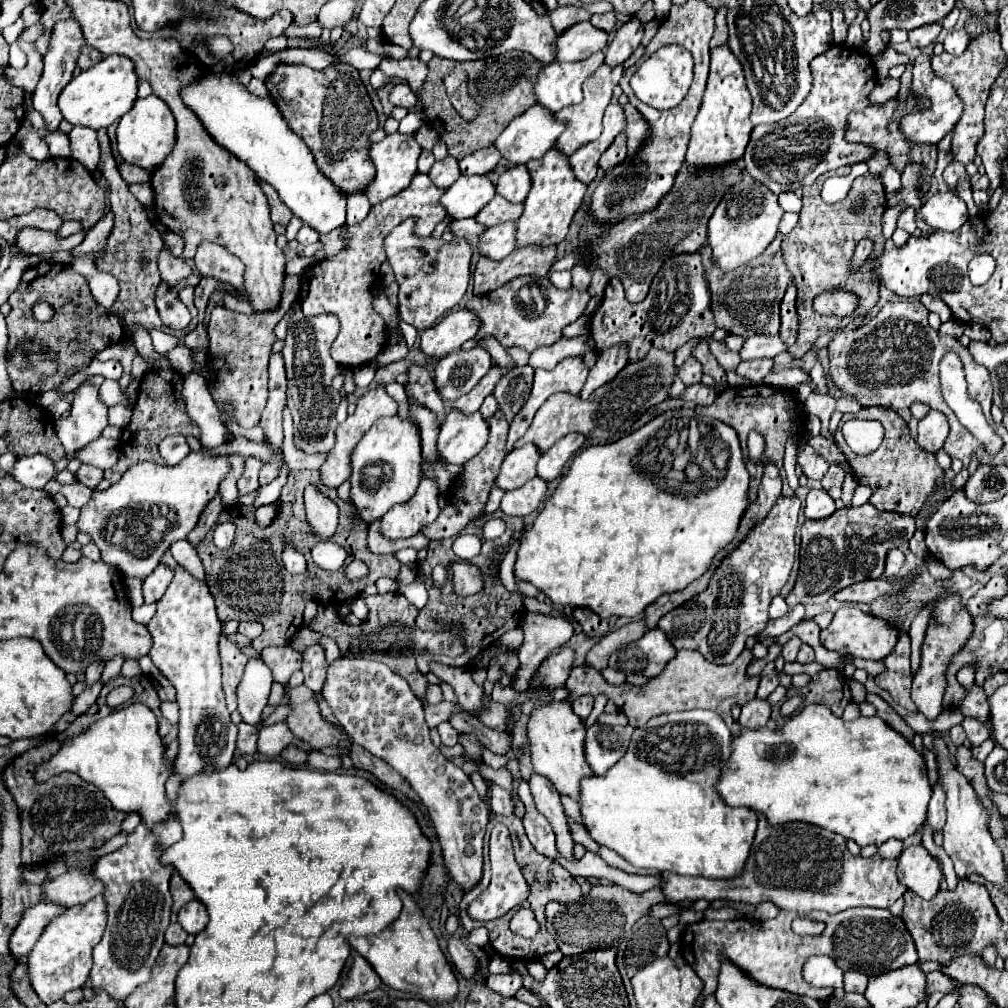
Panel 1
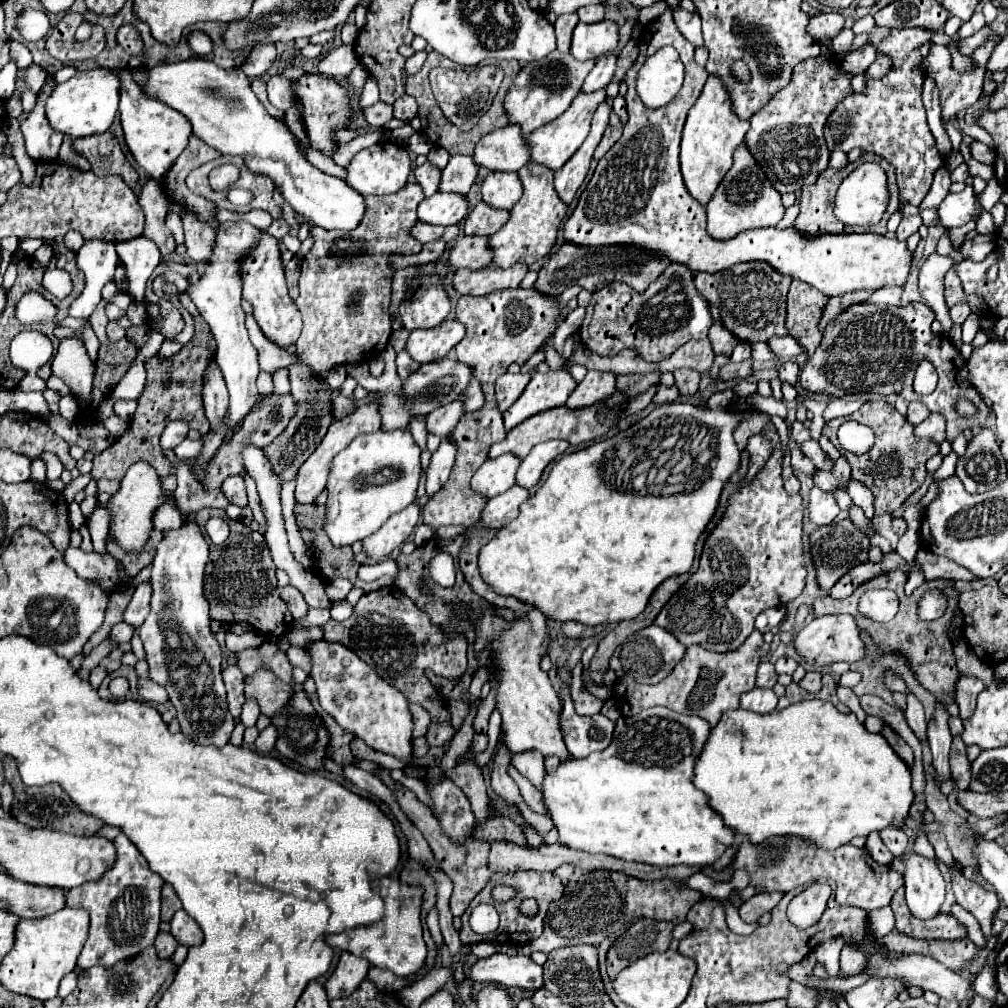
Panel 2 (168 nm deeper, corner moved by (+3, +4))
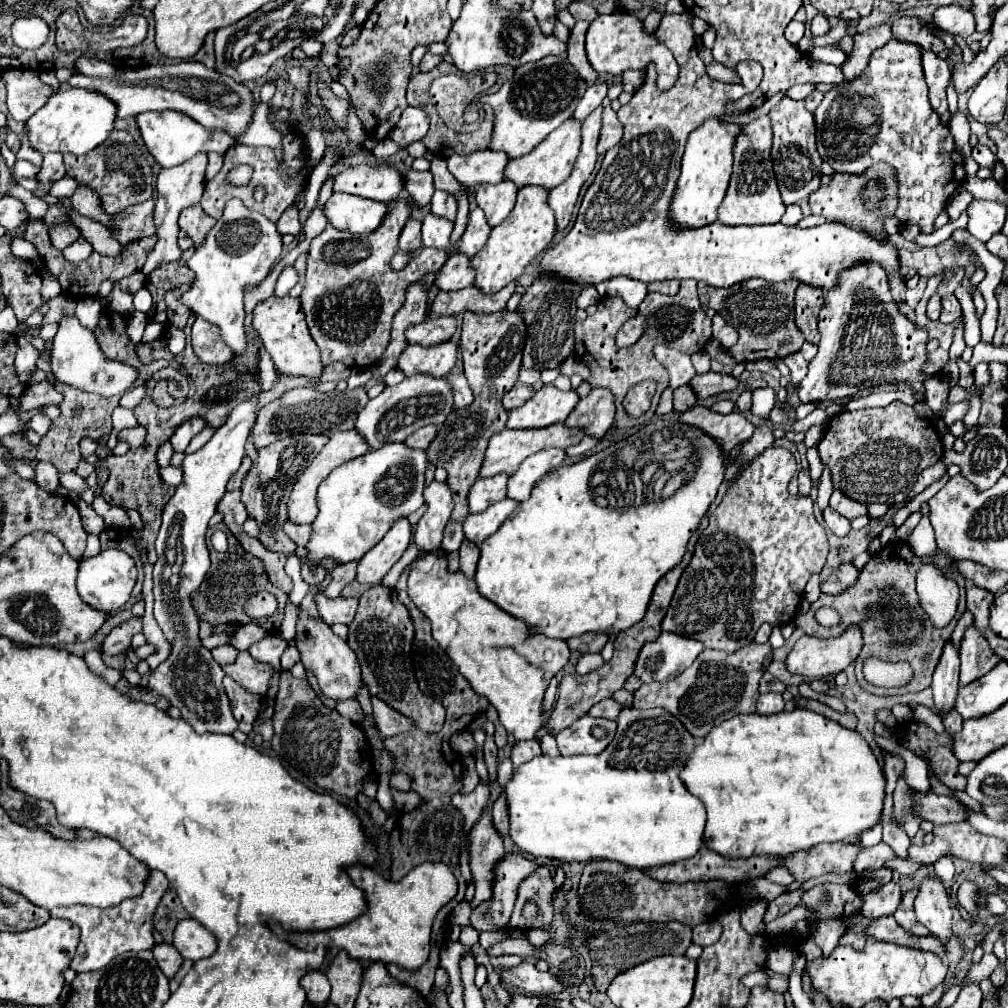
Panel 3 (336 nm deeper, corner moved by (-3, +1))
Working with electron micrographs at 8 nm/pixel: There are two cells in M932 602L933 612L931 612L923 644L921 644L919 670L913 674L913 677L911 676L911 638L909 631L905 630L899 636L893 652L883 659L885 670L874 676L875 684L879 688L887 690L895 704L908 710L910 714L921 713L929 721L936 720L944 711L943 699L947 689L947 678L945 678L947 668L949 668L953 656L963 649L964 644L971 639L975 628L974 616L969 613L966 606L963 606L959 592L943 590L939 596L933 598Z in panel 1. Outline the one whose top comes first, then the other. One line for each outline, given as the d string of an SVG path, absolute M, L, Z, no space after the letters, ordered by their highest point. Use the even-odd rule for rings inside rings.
M943 590L939 596L933 598L932 602L933 612L931 612L923 644L921 644L921 664L919 664L919 670L913 674L910 693L911 700L918 709L917 712L926 716L929 721L936 720L944 711L943 699L947 689L947 678L945 678L947 668L953 656L971 639L975 628L974 616L969 613L966 606L963 606L959 592Z
M905 630L899 636L897 645L889 656L883 659L885 670L874 676L875 684L887 690L891 694L895 704L915 714L918 709L911 700L912 676L911 676L911 638L909 631Z

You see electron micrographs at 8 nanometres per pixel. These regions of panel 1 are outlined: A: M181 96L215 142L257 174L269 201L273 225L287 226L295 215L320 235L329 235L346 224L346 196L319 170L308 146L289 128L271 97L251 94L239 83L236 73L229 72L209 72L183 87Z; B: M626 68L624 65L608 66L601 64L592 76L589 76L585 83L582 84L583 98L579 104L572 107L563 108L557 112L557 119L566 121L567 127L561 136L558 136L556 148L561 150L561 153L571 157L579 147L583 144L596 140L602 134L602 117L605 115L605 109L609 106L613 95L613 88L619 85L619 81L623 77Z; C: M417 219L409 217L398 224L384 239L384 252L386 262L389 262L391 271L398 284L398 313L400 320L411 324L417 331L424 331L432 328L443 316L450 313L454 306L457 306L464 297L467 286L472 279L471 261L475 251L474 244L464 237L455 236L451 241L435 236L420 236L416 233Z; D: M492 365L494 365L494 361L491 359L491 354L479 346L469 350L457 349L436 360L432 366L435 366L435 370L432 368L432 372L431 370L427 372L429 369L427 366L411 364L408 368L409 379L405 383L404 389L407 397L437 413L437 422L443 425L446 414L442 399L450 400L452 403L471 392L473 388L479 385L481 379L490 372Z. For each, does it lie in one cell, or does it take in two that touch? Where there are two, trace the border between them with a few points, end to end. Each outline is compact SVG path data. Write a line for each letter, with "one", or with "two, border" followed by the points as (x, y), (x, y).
A: two, border (260, 181), (267, 182), (294, 214)
B: one
C: one
D: two, border (432, 371), (434, 385), (442, 398)

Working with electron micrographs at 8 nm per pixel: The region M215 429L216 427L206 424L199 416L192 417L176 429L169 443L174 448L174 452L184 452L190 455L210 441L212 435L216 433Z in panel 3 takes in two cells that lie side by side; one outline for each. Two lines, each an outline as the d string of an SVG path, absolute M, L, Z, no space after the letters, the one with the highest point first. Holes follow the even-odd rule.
M199 416L184 421L169 440L169 443L174 448L174 452L185 452L191 442L190 440L205 427L206 422L202 418L199 418Z
M206 424L206 427L190 440L191 442L184 453L190 455L190 453L195 453L198 449L201 449L208 441L210 441L212 435L216 433L215 429L216 427Z

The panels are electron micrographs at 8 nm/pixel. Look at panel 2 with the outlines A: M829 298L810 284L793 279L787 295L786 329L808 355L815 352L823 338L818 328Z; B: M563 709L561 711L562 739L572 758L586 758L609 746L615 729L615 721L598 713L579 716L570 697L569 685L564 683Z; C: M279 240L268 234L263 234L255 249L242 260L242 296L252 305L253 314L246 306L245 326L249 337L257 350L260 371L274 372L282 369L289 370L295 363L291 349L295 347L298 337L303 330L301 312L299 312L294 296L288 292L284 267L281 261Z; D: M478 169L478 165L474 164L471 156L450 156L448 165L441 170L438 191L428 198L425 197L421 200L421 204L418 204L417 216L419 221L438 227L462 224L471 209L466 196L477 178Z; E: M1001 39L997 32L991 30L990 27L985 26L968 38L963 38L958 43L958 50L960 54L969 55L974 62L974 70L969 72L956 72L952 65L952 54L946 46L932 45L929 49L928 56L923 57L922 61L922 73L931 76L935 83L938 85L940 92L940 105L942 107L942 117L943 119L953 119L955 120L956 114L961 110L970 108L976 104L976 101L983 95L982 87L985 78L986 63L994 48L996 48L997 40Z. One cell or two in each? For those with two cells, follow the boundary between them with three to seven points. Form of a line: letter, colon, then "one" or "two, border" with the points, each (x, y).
A: one
B: one
C: two, border (253, 314), (259, 329), (271, 341), (289, 350)
D: two, border (437, 191), (458, 193), (465, 197)
E: two, border (996, 40), (988, 38), (969, 55)

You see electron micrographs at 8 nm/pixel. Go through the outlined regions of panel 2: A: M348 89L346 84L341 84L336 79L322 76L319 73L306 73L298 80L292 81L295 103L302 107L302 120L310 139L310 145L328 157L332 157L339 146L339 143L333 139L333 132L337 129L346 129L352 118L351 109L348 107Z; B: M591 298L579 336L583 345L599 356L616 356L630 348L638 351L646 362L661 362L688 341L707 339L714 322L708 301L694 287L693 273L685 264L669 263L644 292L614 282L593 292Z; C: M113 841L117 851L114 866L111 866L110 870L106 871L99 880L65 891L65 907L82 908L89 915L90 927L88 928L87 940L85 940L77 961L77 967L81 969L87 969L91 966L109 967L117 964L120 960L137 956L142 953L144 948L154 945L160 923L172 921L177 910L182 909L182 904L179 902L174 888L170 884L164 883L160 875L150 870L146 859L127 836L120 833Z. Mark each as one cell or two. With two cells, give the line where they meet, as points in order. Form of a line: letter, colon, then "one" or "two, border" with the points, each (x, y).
A: one
B: one
C: two, border (164, 883), (160, 891), (161, 921)

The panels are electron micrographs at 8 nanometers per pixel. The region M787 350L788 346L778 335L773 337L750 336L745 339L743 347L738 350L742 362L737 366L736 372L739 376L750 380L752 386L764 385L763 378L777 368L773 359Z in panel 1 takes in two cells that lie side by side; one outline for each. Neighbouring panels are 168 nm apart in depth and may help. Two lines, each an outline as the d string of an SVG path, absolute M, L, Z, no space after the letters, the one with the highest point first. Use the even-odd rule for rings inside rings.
M753 335L746 338L743 347L739 349L741 361L754 359L774 359L775 356L783 351L787 351L788 346L781 341L781 337L775 335L767 337L762 335Z
M754 359L742 361L736 368L737 374L750 380L752 386L764 385L763 378L776 370L775 360L773 359Z

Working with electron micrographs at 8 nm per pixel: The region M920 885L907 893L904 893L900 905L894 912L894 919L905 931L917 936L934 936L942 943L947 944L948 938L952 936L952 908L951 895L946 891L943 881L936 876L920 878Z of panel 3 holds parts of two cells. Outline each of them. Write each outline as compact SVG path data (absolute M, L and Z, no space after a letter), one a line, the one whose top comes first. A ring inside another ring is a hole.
M936 876L920 878L917 896L914 900L914 912L918 922L926 926L931 936L937 937L947 944L952 936L951 895L946 891L943 881Z
M917 888L907 891L900 900L900 905L894 912L894 919L905 931L917 936L931 936L930 931L922 923L918 922L914 912L914 900L917 896Z

